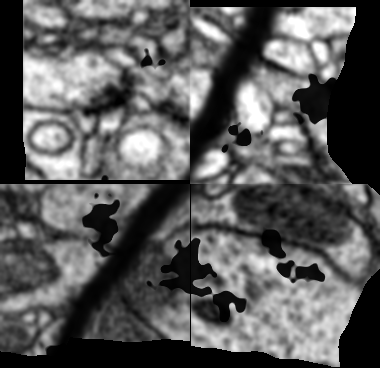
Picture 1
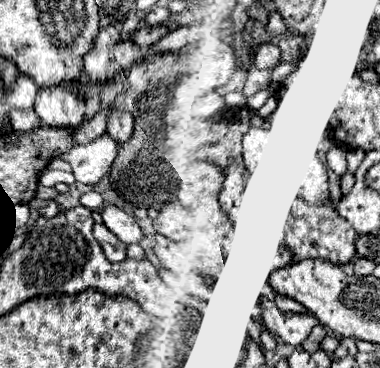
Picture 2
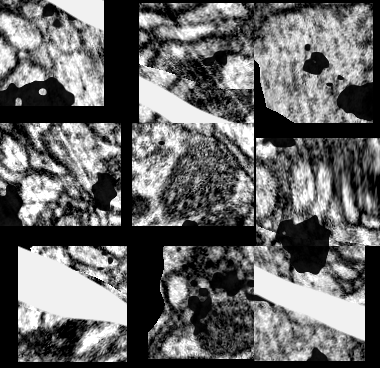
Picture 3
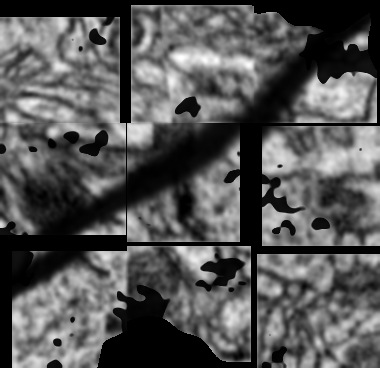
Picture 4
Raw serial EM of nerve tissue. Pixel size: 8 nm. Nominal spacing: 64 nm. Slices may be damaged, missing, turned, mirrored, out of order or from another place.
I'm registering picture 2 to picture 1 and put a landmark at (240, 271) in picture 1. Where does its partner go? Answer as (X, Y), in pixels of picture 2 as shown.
(78, 335)

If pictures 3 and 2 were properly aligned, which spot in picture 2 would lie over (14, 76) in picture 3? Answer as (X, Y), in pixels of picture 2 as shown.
(127, 263)

